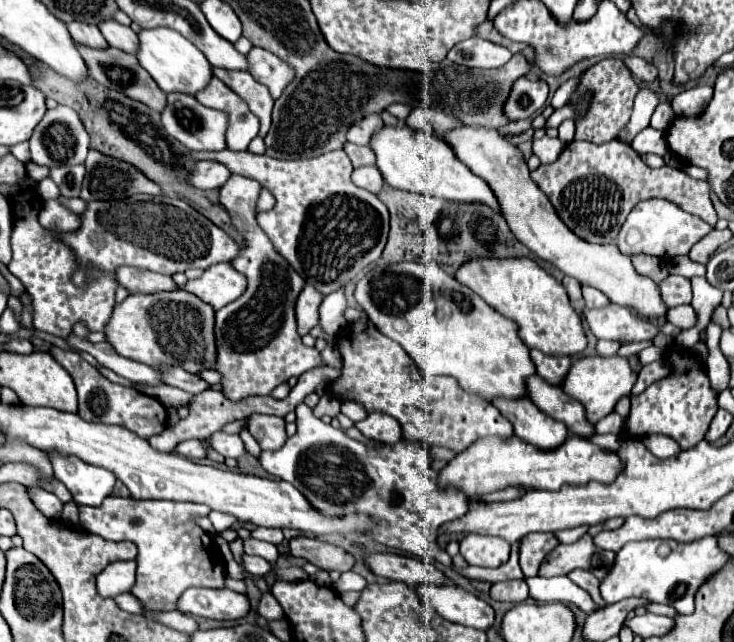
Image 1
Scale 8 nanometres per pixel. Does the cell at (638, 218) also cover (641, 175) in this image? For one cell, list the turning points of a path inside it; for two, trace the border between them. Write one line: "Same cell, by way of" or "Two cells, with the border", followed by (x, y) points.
Two cells, with the border (615, 243), (627, 215), (638, 202), (648, 198), (661, 198), (675, 202), (686, 212), (699, 216), (704, 222), (714, 227)

